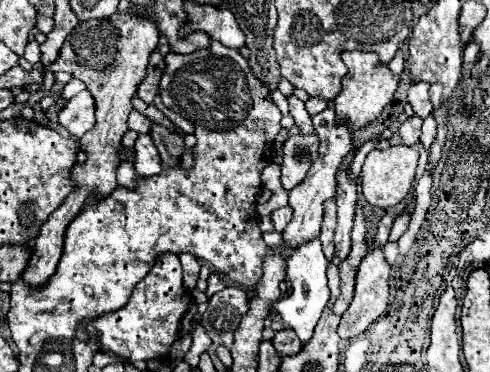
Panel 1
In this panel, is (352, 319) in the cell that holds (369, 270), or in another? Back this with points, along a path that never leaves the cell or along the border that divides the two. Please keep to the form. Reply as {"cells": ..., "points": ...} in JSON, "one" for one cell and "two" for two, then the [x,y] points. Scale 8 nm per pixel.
{"cells":"one","points":[[360,295]]}

